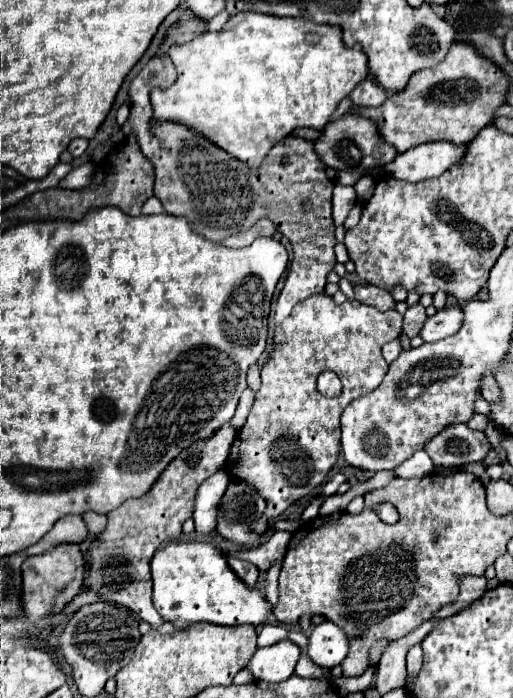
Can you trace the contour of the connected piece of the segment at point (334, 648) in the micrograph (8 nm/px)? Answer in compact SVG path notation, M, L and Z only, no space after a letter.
M328 620L318 624L310 634L308 654L322 668L338 666L348 656L348 650L350 642L346 632Z

